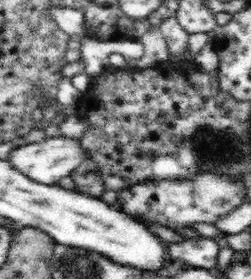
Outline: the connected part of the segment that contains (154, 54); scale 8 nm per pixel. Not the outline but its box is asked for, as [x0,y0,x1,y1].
[126,25,170,68]

